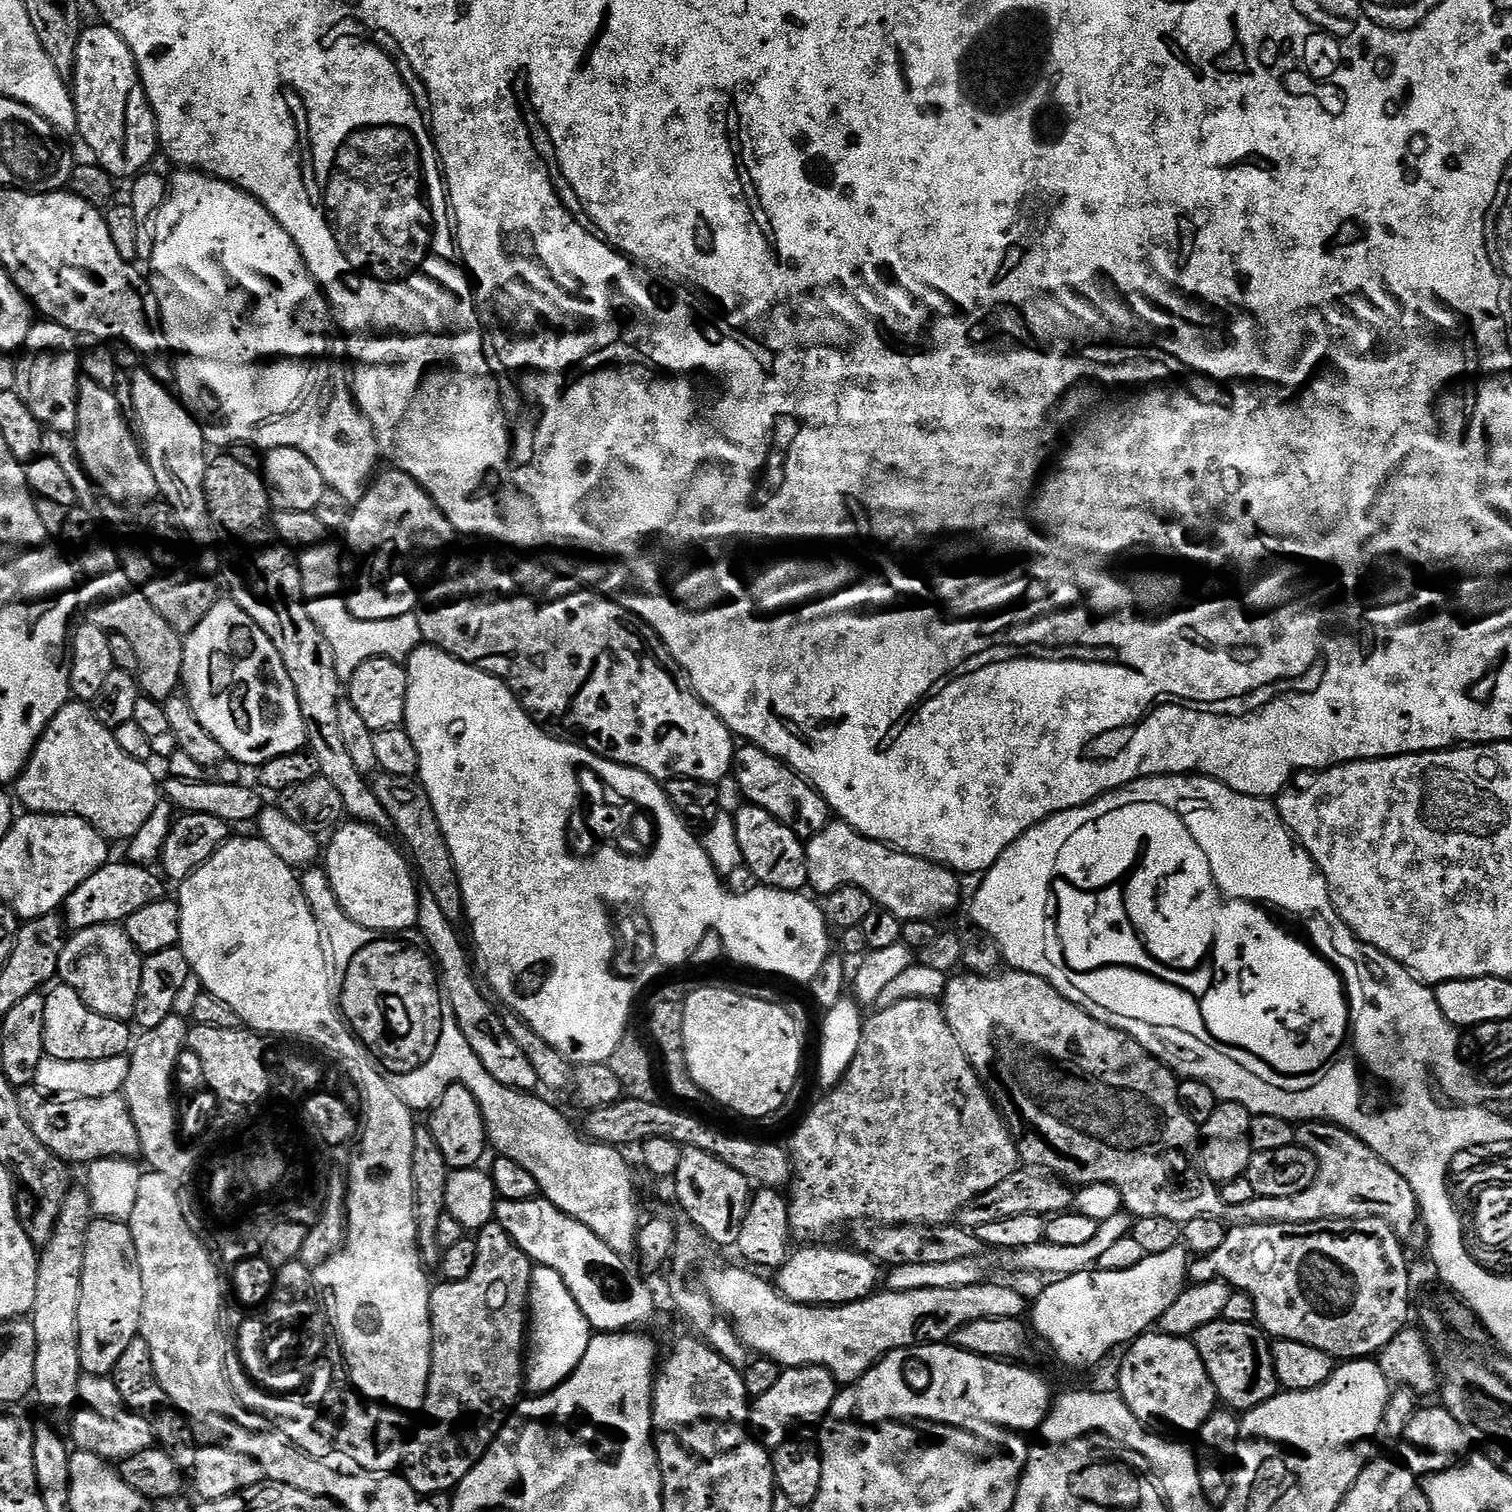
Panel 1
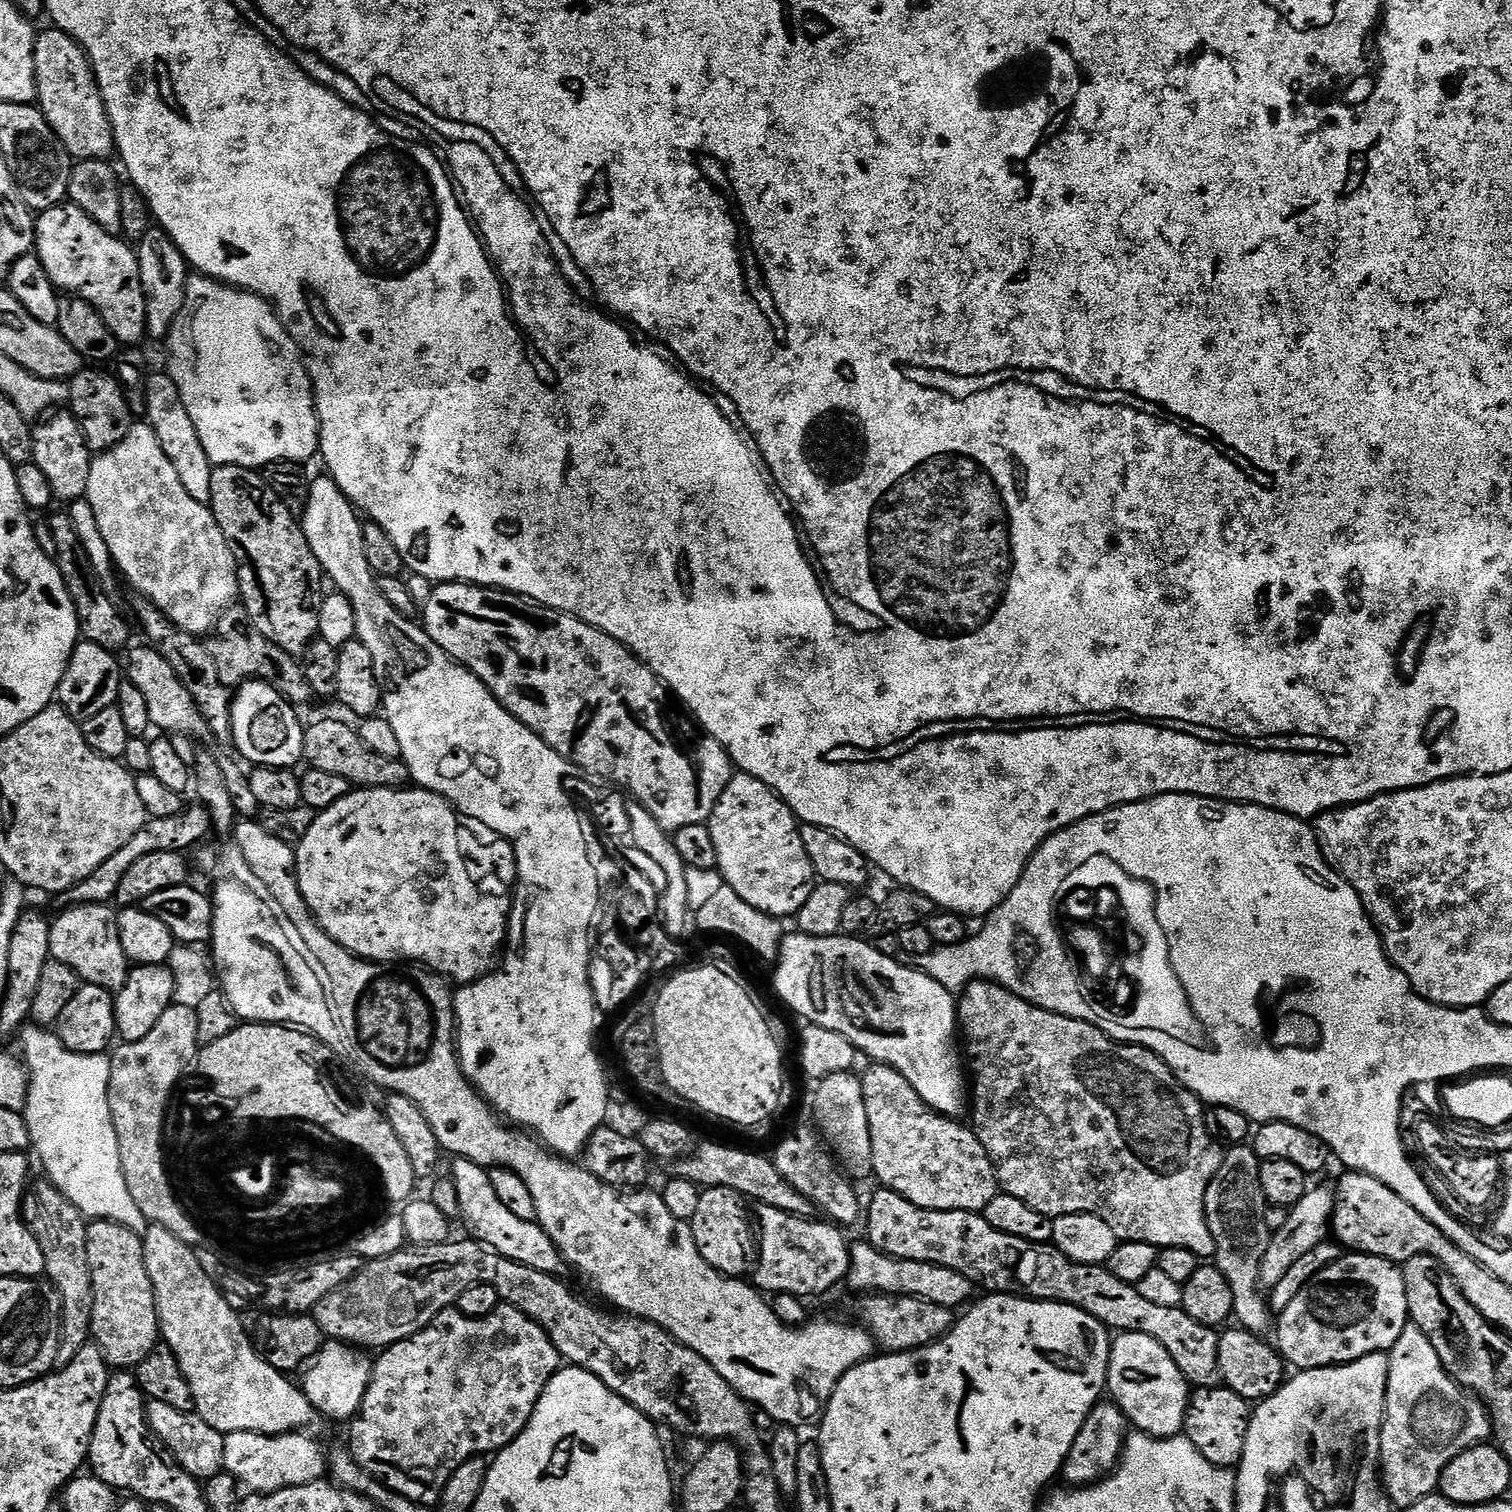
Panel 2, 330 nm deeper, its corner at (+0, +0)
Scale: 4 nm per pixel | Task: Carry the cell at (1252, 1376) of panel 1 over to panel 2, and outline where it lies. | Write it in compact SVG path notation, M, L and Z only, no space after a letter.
M880 1186L873 1194L872 1201L866 1204L866 1220L868 1216L868 1236L867 1243L876 1247L882 1254L893 1256L895 1260L913 1260L914 1262L930 1262L938 1266L946 1266L950 1270L958 1270L966 1274L966 1278L972 1280L973 1285L980 1284L992 1294L1011 1294L1029 1300L1057 1300L1060 1304L1069 1304L1075 1308L1086 1310L1098 1322L1102 1322L1110 1330L1117 1333L1137 1332L1138 1334L1150 1334L1178 1362L1178 1370L1188 1379L1189 1385L1193 1389L1197 1388L1219 1388L1222 1381L1220 1379L1220 1367L1218 1366L1218 1342L1220 1332L1216 1328L1206 1326L1202 1322L1194 1322L1190 1314L1186 1314L1184 1309L1171 1308L1170 1306L1157 1306L1155 1302L1149 1302L1147 1298L1142 1298L1139 1287L1135 1284L1122 1282L1107 1266L1099 1264L1079 1264L1066 1254L1062 1254L1051 1243L1031 1244L1022 1238L1014 1238L1010 1234L1002 1234L986 1222L983 1214L978 1212L959 1212L950 1210L949 1212L928 1212L924 1208L914 1206L902 1194L894 1190Z

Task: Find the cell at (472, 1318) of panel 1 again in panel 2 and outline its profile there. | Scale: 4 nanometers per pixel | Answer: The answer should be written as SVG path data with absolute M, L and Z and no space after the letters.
M503 1302L490 1314L486 1314L486 1318L470 1318L462 1315L455 1306L450 1307L435 1316L421 1332L402 1342L390 1345L377 1356L380 1357L375 1357L372 1366L372 1381L369 1382L358 1415L350 1424L352 1429L348 1432L347 1451L351 1452L354 1462L364 1473L373 1481L383 1484L389 1492L396 1492L400 1496L405 1496L407 1500L413 1500L416 1504L429 1506L439 1505L440 1491L446 1486L446 1482L450 1482L450 1474L454 1474L454 1470L458 1470L462 1462L466 1462L472 1456L499 1452L526 1427L534 1414L538 1398L544 1393L544 1387L550 1382L552 1375L560 1371L562 1367L562 1357L558 1354L554 1342L550 1342L546 1330L542 1330L538 1322L522 1314L522 1310Z

